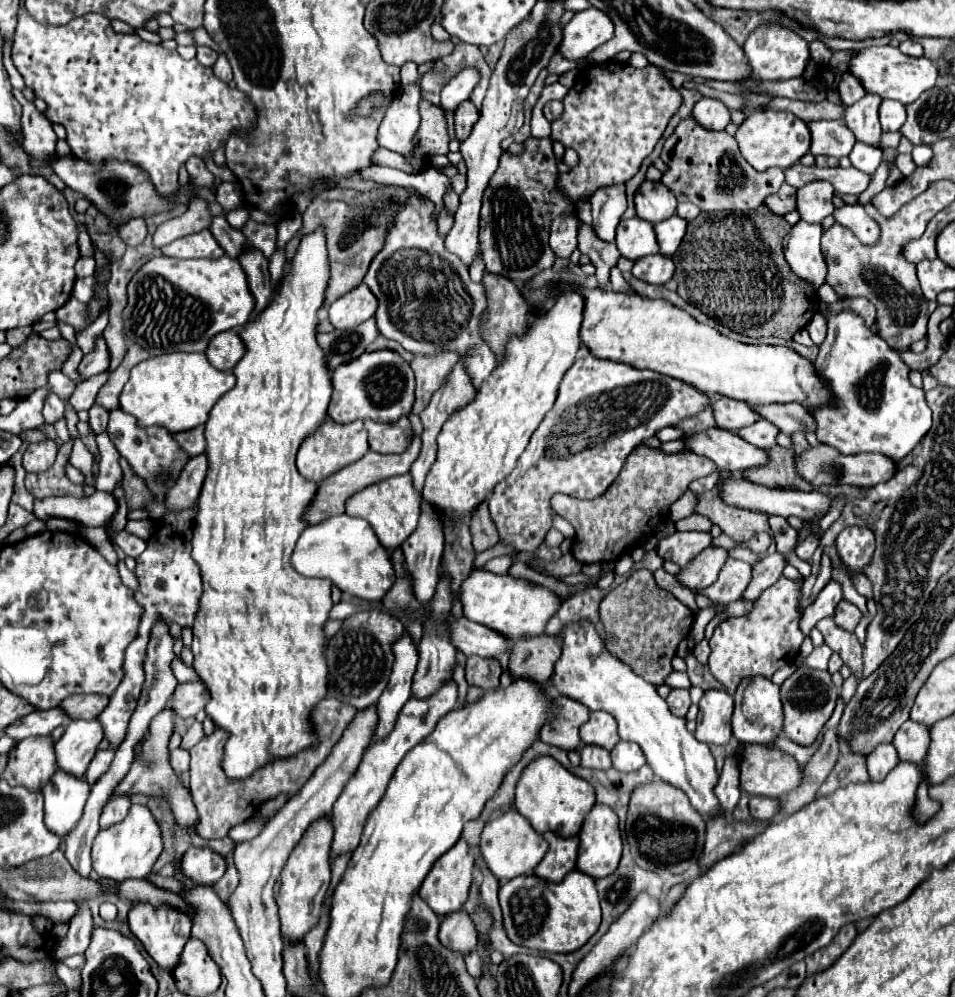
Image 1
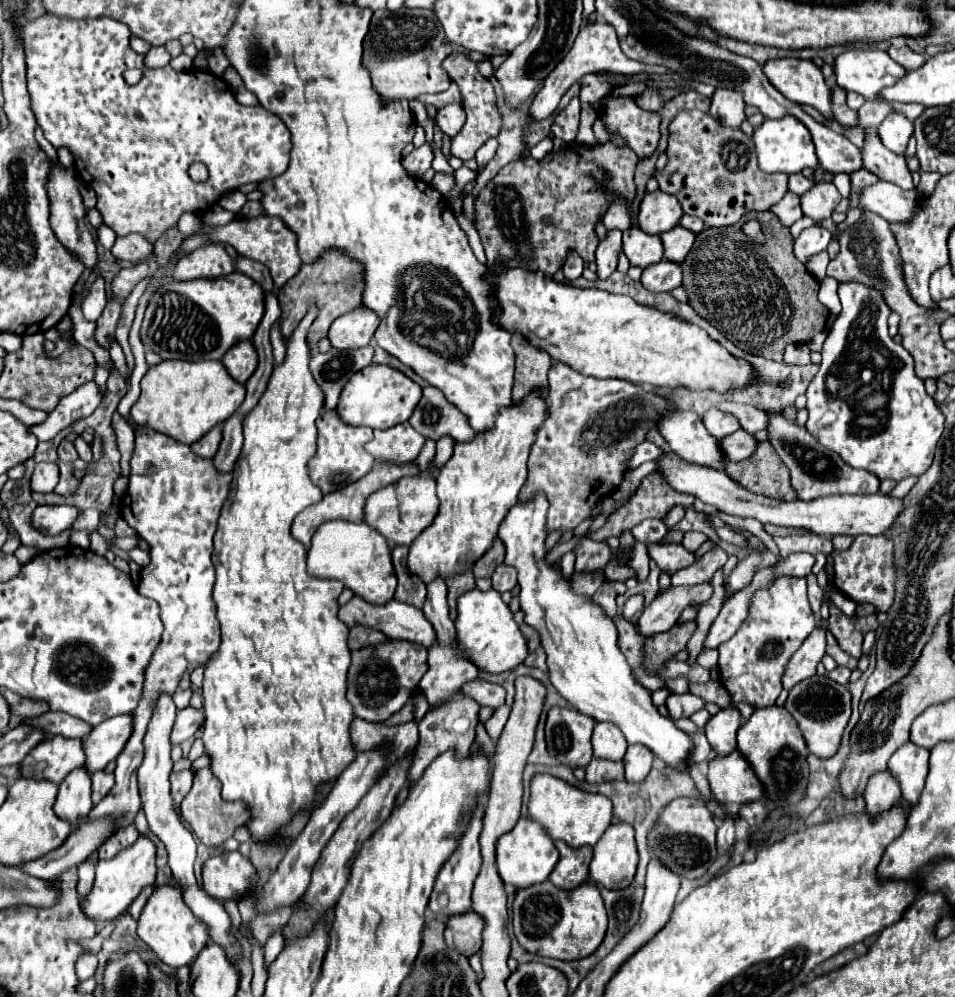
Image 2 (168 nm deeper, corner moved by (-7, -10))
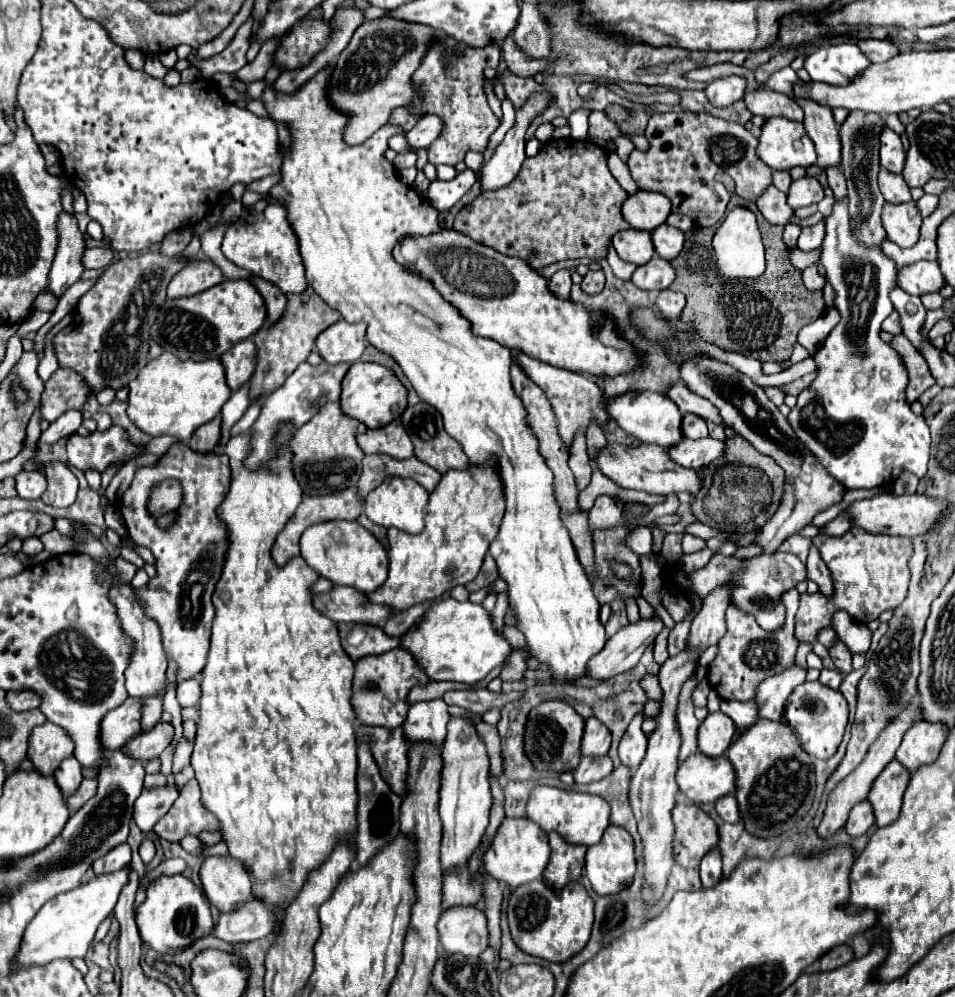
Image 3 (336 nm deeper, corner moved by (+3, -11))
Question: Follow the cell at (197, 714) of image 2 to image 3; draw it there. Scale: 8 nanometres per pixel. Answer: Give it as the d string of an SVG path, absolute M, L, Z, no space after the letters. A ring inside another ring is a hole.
M163 723L163 725L155 725L151 731L143 731L137 737L129 739L125 743L125 753L129 753L131 757L137 757L137 761L151 761L155 757L161 755L161 751L169 745L173 737L173 725L171 723Z

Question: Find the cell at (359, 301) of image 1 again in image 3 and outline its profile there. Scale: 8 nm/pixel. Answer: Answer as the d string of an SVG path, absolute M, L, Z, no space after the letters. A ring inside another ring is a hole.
M343 319L317 337L317 353L325 363L355 363L365 349L365 323L345 323Z

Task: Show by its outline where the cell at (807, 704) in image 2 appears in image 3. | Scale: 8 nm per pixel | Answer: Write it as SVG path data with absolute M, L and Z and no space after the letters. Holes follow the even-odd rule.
M801 683L795 687L793 695L789 695L787 707L785 707L785 719L789 727L797 733L801 747L817 759L829 759L835 755L847 721L849 721L849 709L847 701L839 691L833 691L831 687L825 687L821 683Z

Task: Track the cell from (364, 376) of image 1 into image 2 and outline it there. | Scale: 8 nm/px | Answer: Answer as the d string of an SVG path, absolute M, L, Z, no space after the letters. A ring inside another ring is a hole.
M369 364L351 380L345 384L339 404L337 404L337 414L345 424L351 426L369 426L369 428L393 428L399 422L405 422L411 418L417 402L421 398L421 386L415 384L411 378L407 378L403 372L385 366L385 364Z

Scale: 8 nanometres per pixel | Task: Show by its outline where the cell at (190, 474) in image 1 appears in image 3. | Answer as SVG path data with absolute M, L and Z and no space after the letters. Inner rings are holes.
M243 385L239 391L235 391L229 401L223 405L221 409L221 417L223 417L223 437L221 437L221 445L225 445L229 441L229 429L241 419L241 415L247 411L249 407L249 387Z

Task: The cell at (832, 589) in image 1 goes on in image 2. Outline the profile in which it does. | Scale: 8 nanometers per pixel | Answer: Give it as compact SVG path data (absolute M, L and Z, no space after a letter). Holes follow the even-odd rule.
M819 626L811 632L811 636L807 636L799 652L795 652L795 656L787 664L783 688L791 690L797 682L813 676L817 662L823 658L823 654L825 654L825 626Z

